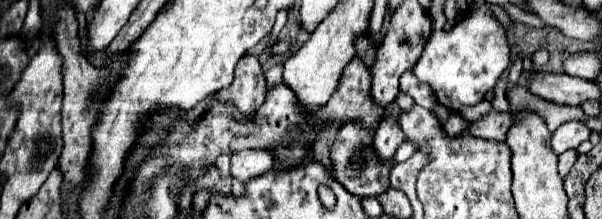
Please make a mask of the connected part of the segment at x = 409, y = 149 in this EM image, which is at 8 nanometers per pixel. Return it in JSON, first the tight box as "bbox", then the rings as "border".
{"bbox":[395,141,419,163],"border":[[[405,141],[405,143],[397,149],[397,153],[395,153],[395,161],[397,161],[397,163],[399,163],[399,161],[405,161],[405,159],[411,157],[415,151],[419,151],[419,145],[413,143],[413,141]]]}

